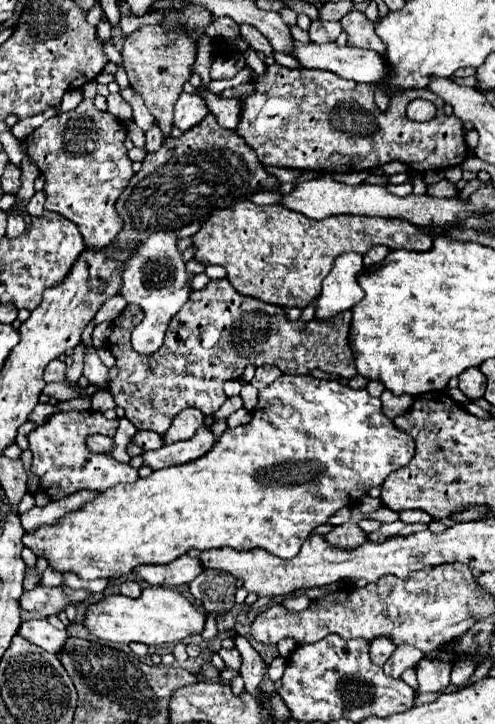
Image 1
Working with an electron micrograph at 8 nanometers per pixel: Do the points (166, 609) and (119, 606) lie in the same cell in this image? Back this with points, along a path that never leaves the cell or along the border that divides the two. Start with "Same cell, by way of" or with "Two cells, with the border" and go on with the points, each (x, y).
Same cell, by way of (162, 611)

